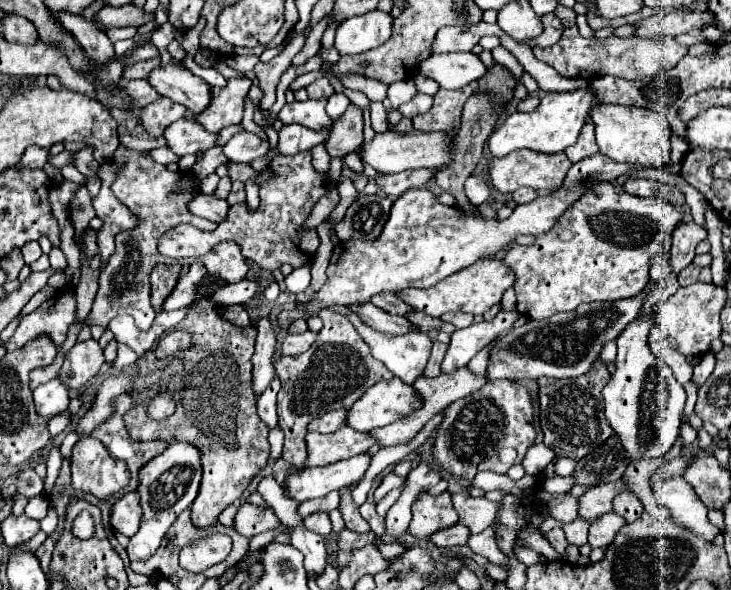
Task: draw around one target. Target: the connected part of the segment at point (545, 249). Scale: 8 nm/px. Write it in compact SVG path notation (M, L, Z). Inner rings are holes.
M603 181L599 185L595 185L593 191L587 191L571 209L565 211L565 215L561 217L559 225L555 225L555 229L551 229L549 233L543 233L537 237L535 245L531 247L521 247L521 245L511 245L507 249L507 255L505 255L505 265L513 269L515 273L515 293L517 293L517 311L527 317L527 319L535 319L535 321L541 321L541 319L547 319L559 311L575 311L575 307L579 307L581 303L591 303L591 301L617 301L617 299L629 299L629 295L639 295L639 291L643 291L643 287L647 285L649 281L649 265L655 257L663 255L669 251L671 247L671 233L673 229L681 223L683 219L683 207L675 207L671 203L667 203L665 199L661 197L633 197L633 195L627 195L625 191L621 191L619 187L615 187L613 183L609 181Z

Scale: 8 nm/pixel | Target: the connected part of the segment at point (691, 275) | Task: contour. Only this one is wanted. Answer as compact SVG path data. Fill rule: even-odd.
M687 265L683 271L677 273L677 281L681 287L685 285L691 285L691 283L697 283L697 281L703 281L703 283L709 283L711 281L711 269L709 267L697 267L697 265Z

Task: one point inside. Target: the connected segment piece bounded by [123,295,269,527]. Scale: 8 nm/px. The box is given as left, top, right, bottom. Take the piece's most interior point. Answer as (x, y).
(215, 411)

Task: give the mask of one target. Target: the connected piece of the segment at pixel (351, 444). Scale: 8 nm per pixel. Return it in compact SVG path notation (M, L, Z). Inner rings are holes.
M343 425L339 431L327 435L311 431L305 435L305 443L307 443L305 467L323 467L365 453L371 445L375 445L375 439L369 433L359 433L349 425Z

